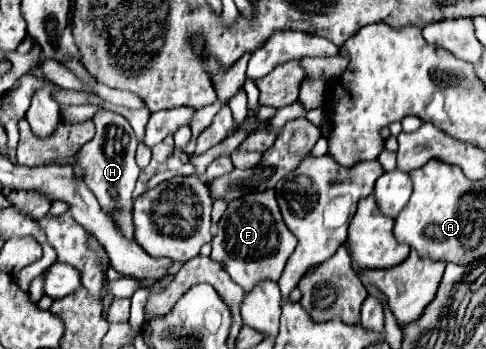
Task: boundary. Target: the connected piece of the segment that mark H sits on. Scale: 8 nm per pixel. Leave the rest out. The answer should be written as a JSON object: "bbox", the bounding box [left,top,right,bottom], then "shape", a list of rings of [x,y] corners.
{"bbox":[74,108,140,240],"shape":[[[100,108],[94,114],[94,126],[96,126],[96,134],[90,142],[86,142],[78,152],[76,152],[76,162],[74,166],[80,166],[84,170],[84,180],[88,184],[88,188],[94,192],[94,196],[98,198],[102,210],[112,216],[112,220],[116,222],[118,230],[128,238],[134,240],[134,226],[132,226],[132,192],[140,174],[140,168],[134,162],[134,154],[136,154],[136,136],[132,126],[128,124],[128,120],[118,114],[112,112],[108,108]]]}

